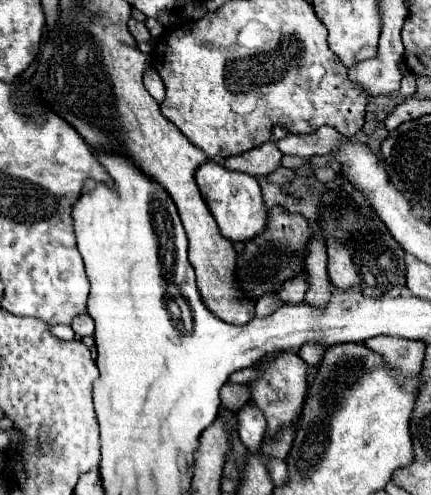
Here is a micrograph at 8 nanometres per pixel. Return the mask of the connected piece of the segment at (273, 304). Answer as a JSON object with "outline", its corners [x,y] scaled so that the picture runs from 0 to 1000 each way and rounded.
{"outline":[[[636,602],[599,608],[596,614],[592,614],[592,636],[608,640],[619,638],[659,614],[657,608]]]}

